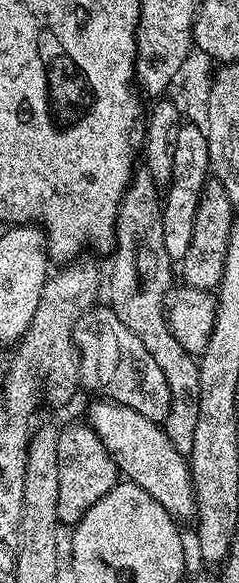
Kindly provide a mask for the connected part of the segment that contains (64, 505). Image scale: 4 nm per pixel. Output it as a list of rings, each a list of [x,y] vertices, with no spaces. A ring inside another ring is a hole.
[[[89,423],[70,424],[58,433],[58,453],[60,454],[60,498],[56,501],[58,519],[63,525],[73,526],[84,518],[84,514],[104,494],[108,494],[119,483],[120,473],[116,462],[108,454],[104,442]]]

